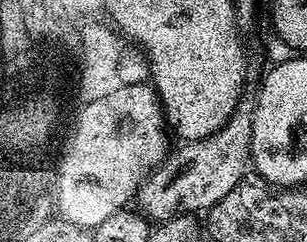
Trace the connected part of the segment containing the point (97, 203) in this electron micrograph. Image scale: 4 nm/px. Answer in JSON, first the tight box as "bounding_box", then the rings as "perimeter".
{"bounding_box":[60,84,171,226],"perimeter":[[[138,84],[134,90],[124,86],[116,96],[93,101],[93,104],[84,108],[82,122],[78,122],[78,131],[74,133],[74,146],[68,147],[66,166],[60,171],[60,201],[62,210],[66,210],[66,219],[74,218],[74,223],[98,226],[135,201],[142,183],[165,161],[171,146],[166,139],[168,127],[164,107],[153,85]]]}

